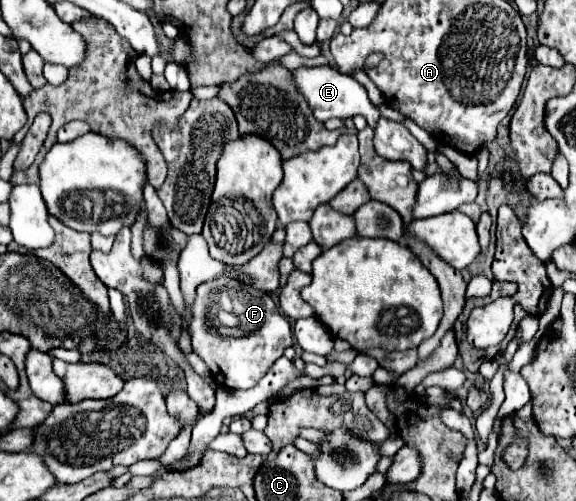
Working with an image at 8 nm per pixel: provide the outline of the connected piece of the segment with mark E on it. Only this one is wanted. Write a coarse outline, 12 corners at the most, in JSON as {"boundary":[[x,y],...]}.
{"boundary":[[330,65],[290,71],[318,121],[380,118],[366,89]]}

